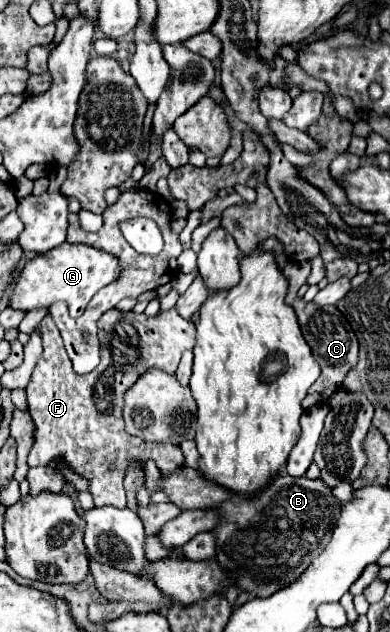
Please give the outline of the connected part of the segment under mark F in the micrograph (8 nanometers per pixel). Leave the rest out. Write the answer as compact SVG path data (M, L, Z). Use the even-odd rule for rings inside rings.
M109 309L107 313L103 313L103 317L99 319L99 331L101 331L101 363L87 375L79 375L73 371L71 359L67 357L67 351L63 347L63 339L59 329L55 327L55 323L51 321L51 317L47 315L41 323L41 333L43 333L43 355L37 361L31 381L27 385L27 399L29 399L29 413L31 419L35 423L35 435L33 435L33 447L29 451L27 463L29 467L37 467L37 465L47 465L51 459L55 457L63 457L73 471L81 473L83 477L87 477L91 481L91 495L95 505L103 507L103 505L113 505L113 507L125 507L125 489L123 489L123 479L127 473L127 467L131 463L137 463L139 467L143 467L149 459L153 459L159 467L159 471L163 475L173 473L175 469L179 469L185 463L185 455L181 451L179 445L145 445L143 441L131 437L125 431L125 423L123 423L123 401L125 401L125 393L127 389L151 367L159 367L161 371L165 371L167 375L173 375L177 369L177 363L181 359L181 353L187 349L193 349L195 345L195 325L189 319L183 319L177 309L171 311L161 311L157 317L147 317L145 313L137 315L137 313L123 313L119 309Z

